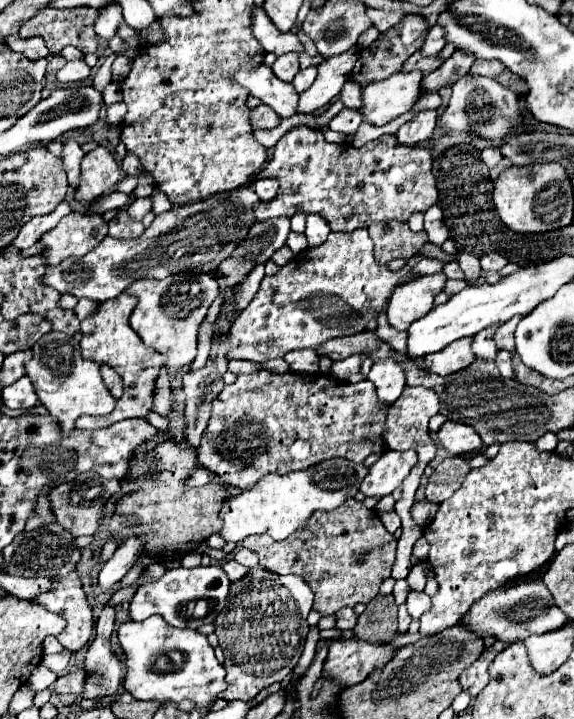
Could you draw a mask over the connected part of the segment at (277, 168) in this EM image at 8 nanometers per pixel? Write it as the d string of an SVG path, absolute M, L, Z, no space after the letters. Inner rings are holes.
M306 125L294 127L284 133L272 153L272 159L266 161L266 167L256 173L254 179L274 177L280 183L278 195L270 203L260 203L254 207L256 221L266 221L272 217L292 217L296 209L304 213L320 213L332 231L354 231L358 227L368 227L374 221L406 221L414 211L426 211L438 201L436 179L432 175L432 155L424 147L406 147L398 145L394 135L382 135L376 141L366 143L364 147L348 147L348 143L330 145L324 141L324 133L310 129Z

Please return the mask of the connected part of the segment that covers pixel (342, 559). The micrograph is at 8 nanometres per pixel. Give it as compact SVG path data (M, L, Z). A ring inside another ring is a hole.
M356 499L344 501L334 511L314 513L306 527L294 531L284 541L274 541L272 537L266 537L266 535L254 535L254 537L244 539L244 547L258 553L262 569L270 569L270 573L300 575L314 591L314 607L312 609L318 611L322 617L334 615L342 607L354 607L356 603L372 601L378 595L378 585L390 577L390 569L396 559L396 539L384 541L384 525L378 519L378 513L372 509L366 509Z

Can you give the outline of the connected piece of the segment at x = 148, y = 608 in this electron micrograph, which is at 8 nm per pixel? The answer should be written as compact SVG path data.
M200 565L200 567L194 567L194 569L186 569L186 567L168 569L166 575L160 577L158 581L138 587L138 591L136 591L136 595L130 603L130 617L134 621L142 621L142 619L158 613L166 619L166 623L170 623L174 627L198 629L198 627L206 625L206 617L204 619L194 619L192 609L194 609L194 601L206 599L206 591L212 591L212 595L216 595L216 599L212 599L212 601L216 605L216 617L218 617L218 613L226 605L226 597L228 597L228 591L230 591L230 579L222 571L222 567L218 567L218 565L202 567Z

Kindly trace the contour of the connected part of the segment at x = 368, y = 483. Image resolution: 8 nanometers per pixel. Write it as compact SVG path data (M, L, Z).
M386 451L368 471L364 481L360 483L360 491L366 497L384 497L390 495L396 487L402 485L404 477L416 465L414 451Z

